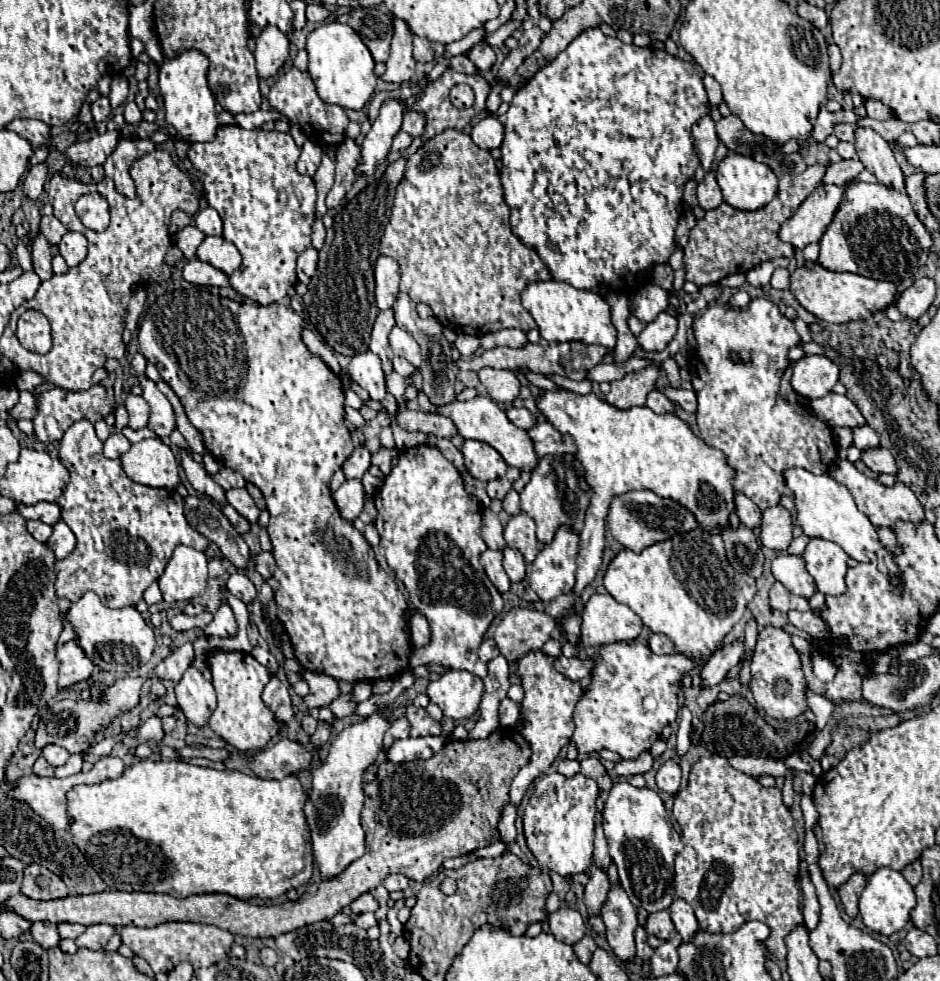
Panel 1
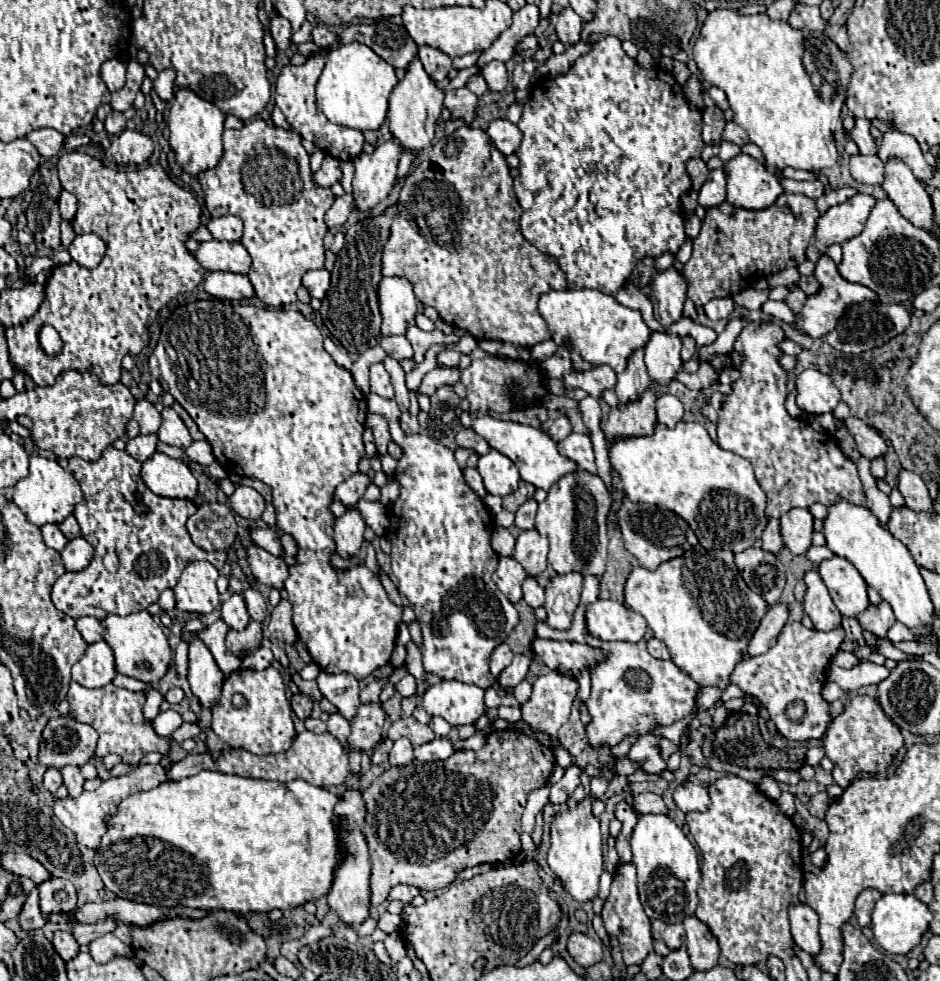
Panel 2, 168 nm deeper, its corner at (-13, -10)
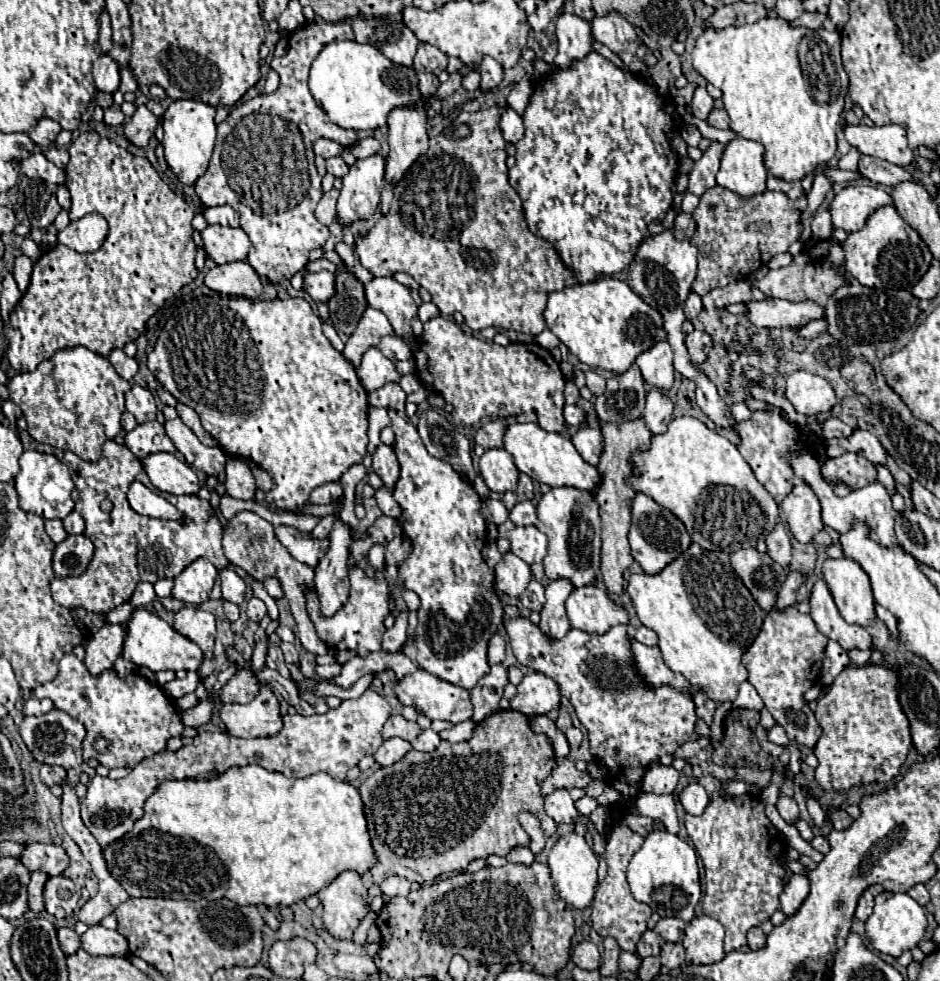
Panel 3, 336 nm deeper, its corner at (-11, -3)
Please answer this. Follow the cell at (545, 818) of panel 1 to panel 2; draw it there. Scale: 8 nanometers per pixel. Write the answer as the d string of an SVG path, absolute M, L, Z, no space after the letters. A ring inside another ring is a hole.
M601 771L601 775L591 777L591 795L587 795L581 803L575 805L571 811L563 811L555 815L551 823L551 849L547 855L551 871L563 881L567 893L575 901L591 901L599 893L599 875L603 871L603 857L601 857L601 829L599 819L591 815L591 797L601 797L615 777L615 771Z

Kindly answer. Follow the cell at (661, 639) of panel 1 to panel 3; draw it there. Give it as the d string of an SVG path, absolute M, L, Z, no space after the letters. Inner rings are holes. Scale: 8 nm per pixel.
M641 626L639 630L633 632L633 638L639 640L639 642L643 642L645 646L657 646L657 634L655 634L651 628Z

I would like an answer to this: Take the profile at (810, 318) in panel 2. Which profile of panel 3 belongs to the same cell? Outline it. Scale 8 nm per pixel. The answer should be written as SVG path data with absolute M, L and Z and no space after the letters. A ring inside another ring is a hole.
M767 298L763 302L747 302L749 320L759 328L799 328L811 320L825 318L825 308L813 300L789 302L779 298Z

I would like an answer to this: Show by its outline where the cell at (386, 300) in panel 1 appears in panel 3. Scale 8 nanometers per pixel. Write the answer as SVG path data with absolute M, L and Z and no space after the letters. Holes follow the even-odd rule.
M373 278L365 284L365 296L371 308L381 310L391 322L397 336L411 332L411 320L417 316L417 304L407 286L395 278Z

